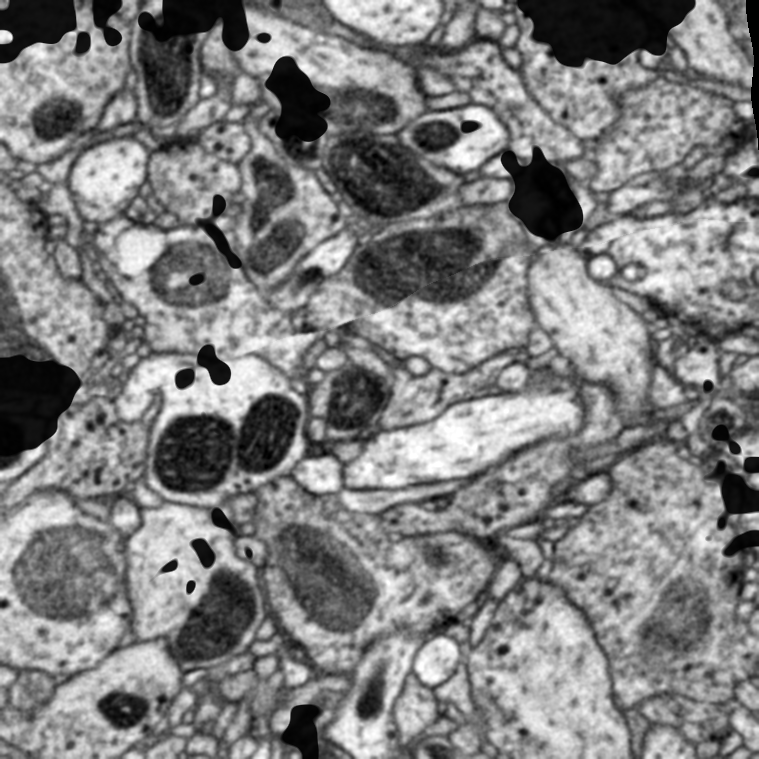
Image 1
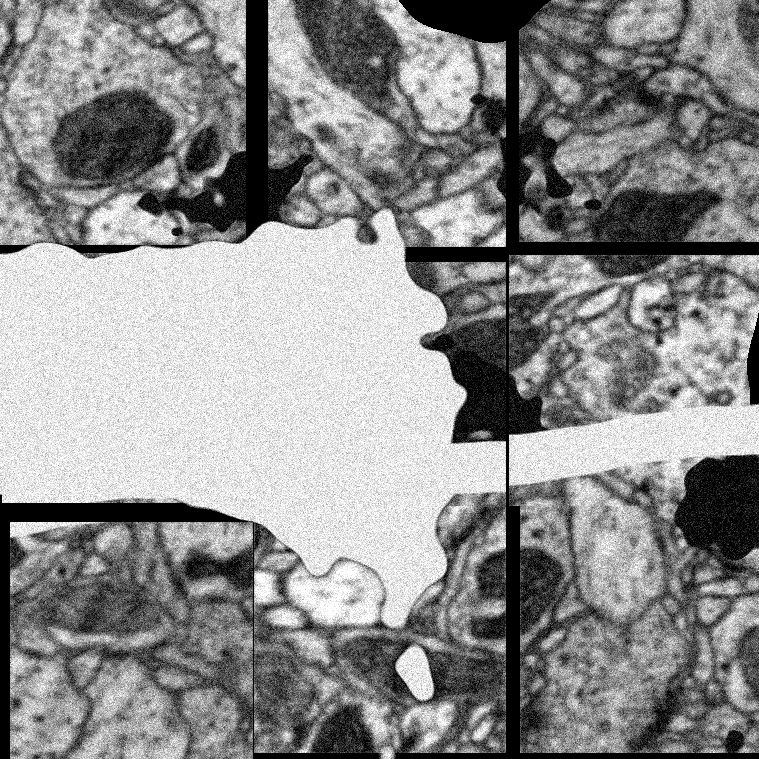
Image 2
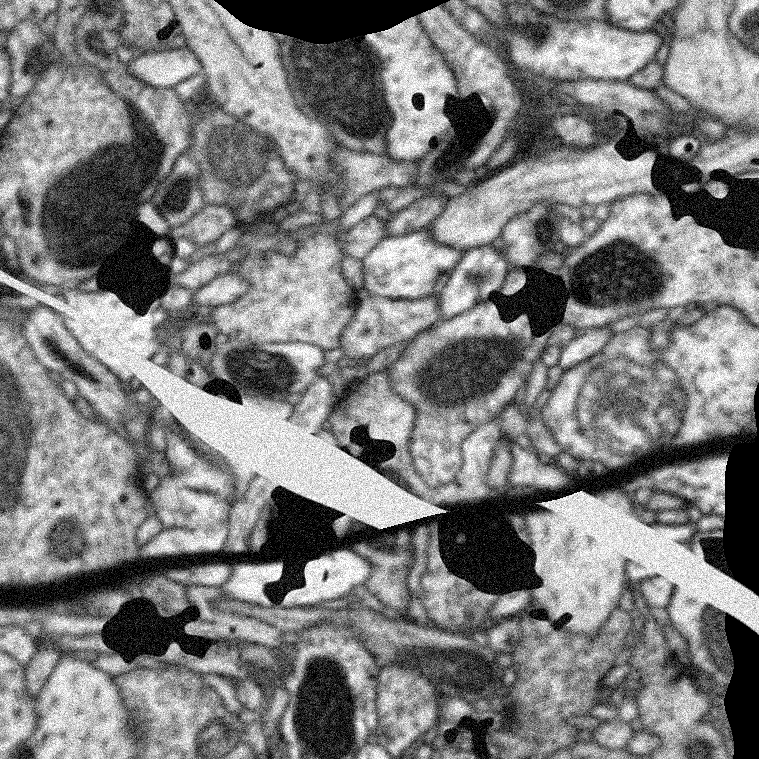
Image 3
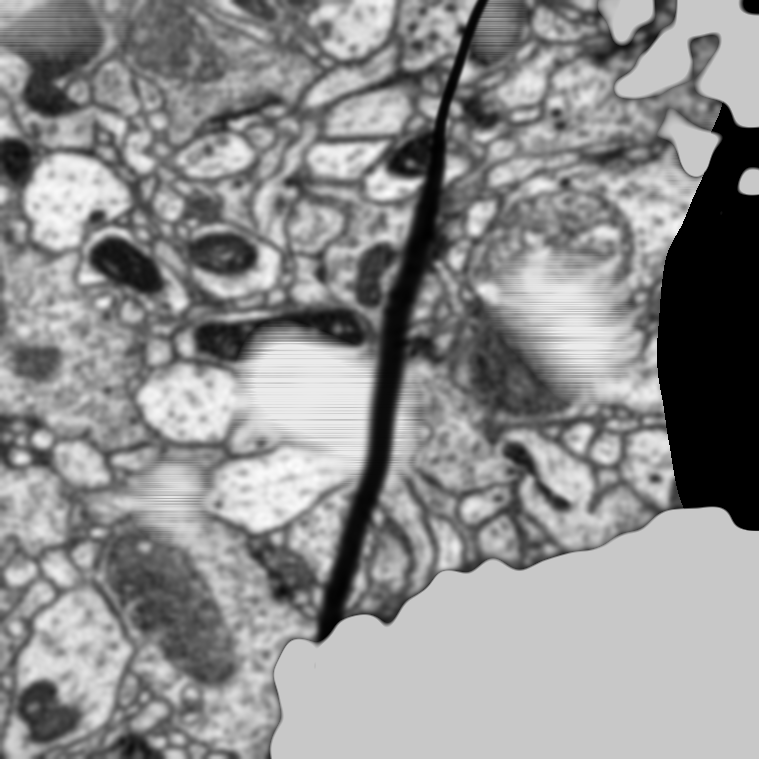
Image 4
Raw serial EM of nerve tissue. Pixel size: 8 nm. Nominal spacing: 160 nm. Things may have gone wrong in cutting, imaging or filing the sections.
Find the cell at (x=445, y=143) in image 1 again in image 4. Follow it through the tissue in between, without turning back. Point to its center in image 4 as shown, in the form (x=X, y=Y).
(x=337, y=162)

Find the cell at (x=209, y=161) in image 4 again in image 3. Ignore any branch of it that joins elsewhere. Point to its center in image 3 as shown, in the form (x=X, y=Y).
(x=223, y=292)

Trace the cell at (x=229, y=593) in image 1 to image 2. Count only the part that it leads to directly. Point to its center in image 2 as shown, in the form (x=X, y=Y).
(x=134, y=739)

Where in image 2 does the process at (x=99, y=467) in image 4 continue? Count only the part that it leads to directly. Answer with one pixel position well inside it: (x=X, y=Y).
(x=114, y=542)

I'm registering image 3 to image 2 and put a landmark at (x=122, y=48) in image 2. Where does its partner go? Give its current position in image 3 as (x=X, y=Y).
(x=111, y=107)

